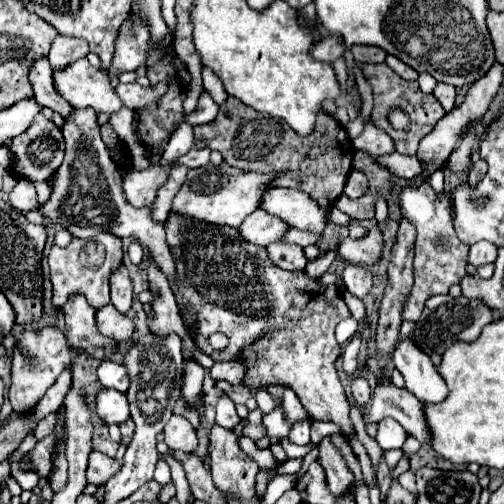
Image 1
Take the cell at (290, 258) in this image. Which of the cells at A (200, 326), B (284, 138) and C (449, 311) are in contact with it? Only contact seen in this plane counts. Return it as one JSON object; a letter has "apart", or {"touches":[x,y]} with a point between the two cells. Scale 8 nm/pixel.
{"A":{"touches":[278,265]},"B":"apart","C":"apart"}

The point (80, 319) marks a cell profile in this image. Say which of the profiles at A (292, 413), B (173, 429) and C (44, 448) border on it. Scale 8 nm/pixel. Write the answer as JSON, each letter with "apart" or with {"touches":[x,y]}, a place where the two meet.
{"A":"apart","B":"apart","C":"apart"}

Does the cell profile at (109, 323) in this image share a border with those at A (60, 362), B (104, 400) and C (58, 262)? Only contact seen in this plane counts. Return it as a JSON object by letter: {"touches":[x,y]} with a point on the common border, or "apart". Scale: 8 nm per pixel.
{"A":"apart","B":"apart","C":{"touches":[103,306]}}

